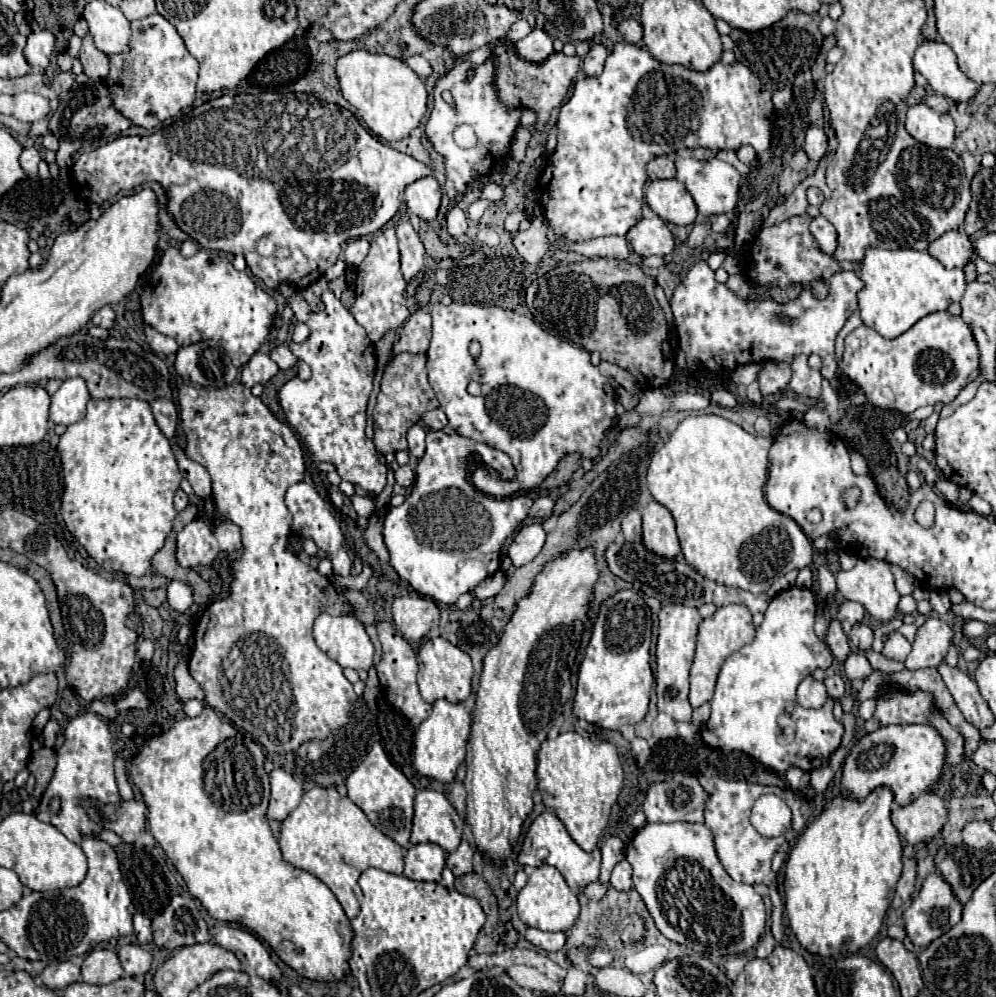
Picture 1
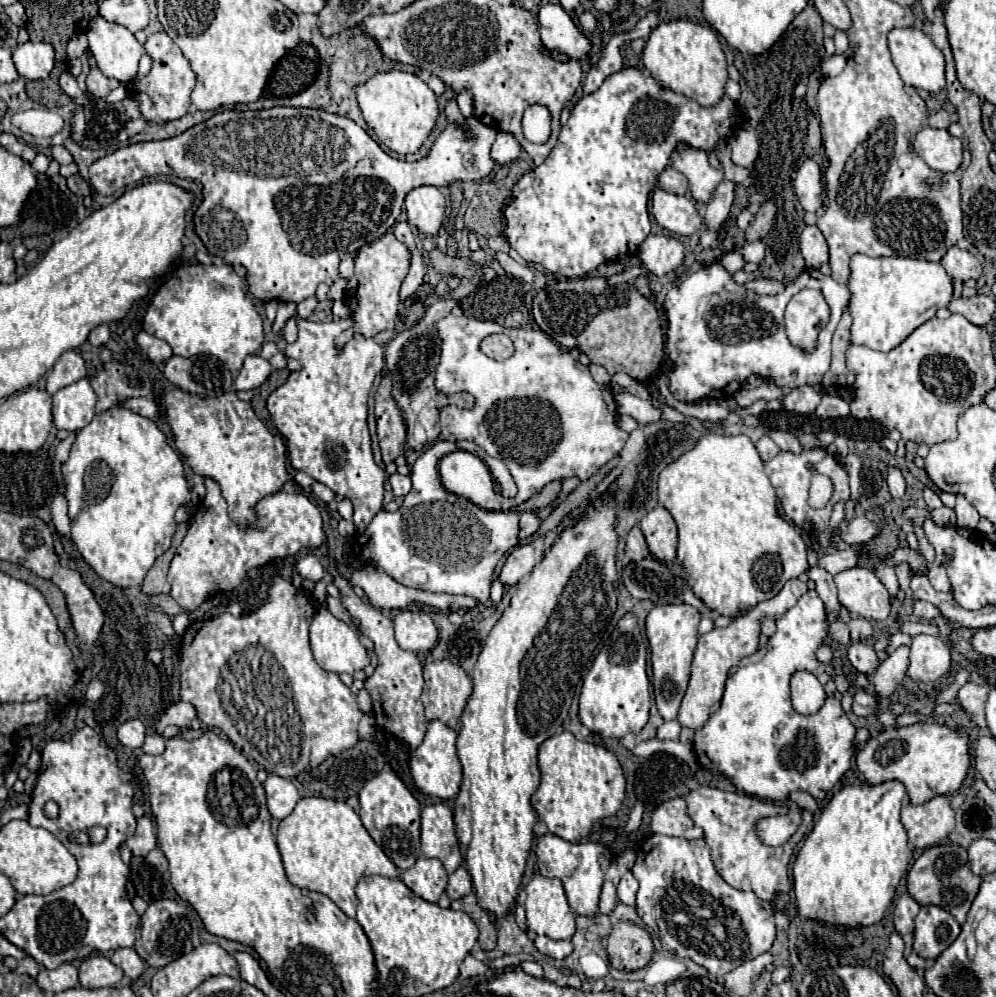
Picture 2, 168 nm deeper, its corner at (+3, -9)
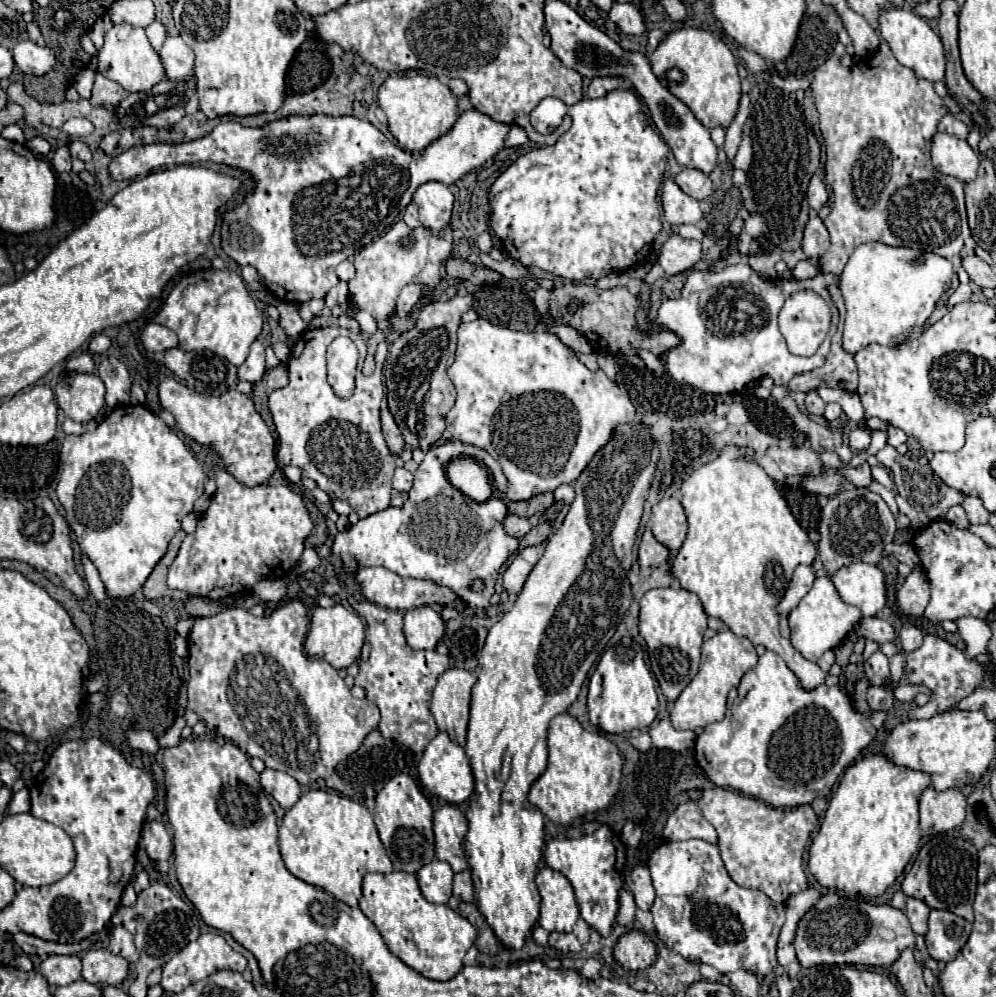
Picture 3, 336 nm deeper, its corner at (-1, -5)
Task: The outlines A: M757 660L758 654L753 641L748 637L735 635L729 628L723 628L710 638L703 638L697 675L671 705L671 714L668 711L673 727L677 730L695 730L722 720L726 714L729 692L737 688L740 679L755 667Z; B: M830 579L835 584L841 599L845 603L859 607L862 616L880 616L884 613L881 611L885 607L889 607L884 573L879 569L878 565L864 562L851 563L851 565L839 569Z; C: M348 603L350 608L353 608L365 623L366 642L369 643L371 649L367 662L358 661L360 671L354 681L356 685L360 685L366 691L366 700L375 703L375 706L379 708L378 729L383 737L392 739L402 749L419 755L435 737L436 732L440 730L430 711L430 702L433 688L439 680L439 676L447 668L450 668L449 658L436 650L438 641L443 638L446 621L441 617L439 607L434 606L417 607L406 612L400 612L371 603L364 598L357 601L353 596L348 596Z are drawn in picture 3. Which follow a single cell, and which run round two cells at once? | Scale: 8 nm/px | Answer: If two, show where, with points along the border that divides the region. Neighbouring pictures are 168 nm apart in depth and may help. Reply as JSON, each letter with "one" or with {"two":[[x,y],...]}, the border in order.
{"A":"one","B":"one","C":{"two":[[404,612],[402,633],[406,642],[416,649],[435,650]]}}

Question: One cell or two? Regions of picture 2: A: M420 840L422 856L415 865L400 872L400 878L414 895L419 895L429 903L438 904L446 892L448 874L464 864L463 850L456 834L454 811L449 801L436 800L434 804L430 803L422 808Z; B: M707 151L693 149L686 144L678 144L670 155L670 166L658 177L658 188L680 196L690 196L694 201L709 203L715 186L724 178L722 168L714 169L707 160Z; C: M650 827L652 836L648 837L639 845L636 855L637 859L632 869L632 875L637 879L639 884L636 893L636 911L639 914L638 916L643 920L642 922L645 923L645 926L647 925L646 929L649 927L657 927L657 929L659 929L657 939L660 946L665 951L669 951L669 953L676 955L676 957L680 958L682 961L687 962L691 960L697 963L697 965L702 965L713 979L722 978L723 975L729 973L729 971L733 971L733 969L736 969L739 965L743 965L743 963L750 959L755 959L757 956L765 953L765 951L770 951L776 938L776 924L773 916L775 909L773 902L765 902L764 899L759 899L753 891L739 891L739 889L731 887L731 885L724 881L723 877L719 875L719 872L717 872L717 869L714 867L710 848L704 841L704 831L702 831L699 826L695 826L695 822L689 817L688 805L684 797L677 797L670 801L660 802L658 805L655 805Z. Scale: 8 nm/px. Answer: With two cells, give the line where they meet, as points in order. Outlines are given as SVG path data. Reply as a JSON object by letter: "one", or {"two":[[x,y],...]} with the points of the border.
{"A":{"two":[[421,856],[436,858],[442,864],[447,874]]},"B":{"two":[[670,166],[678,170],[686,178],[689,184],[688,190],[690,195]]},"C":{"two":[[652,834],[667,834],[688,839],[703,838]]}}

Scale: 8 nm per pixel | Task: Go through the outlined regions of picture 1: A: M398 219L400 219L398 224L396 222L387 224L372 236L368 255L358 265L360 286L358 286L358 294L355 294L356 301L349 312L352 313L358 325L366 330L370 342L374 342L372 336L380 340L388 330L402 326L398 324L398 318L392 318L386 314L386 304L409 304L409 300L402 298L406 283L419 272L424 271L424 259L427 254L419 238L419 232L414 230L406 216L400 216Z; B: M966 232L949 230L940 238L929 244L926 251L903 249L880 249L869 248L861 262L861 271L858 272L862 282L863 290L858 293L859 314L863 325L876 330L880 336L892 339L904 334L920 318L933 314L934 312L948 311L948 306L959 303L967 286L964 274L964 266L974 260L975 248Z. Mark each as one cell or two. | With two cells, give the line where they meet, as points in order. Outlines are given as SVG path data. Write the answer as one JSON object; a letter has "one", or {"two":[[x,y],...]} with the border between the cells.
{"A":{"two":[[394,224],[398,245],[399,270],[406,281]]},"B":{"two":[[924,251],[927,251],[945,268],[961,267],[963,269]]}}

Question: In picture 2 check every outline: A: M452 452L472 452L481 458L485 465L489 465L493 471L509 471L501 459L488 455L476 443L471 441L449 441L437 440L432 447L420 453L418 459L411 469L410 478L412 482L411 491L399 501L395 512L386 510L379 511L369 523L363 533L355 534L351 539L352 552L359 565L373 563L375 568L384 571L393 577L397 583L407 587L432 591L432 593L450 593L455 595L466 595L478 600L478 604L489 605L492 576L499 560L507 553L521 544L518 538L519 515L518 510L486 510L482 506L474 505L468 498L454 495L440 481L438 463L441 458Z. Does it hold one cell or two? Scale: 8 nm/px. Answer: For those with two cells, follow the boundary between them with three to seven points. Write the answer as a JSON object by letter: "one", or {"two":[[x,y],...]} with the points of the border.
{"A":"one"}

